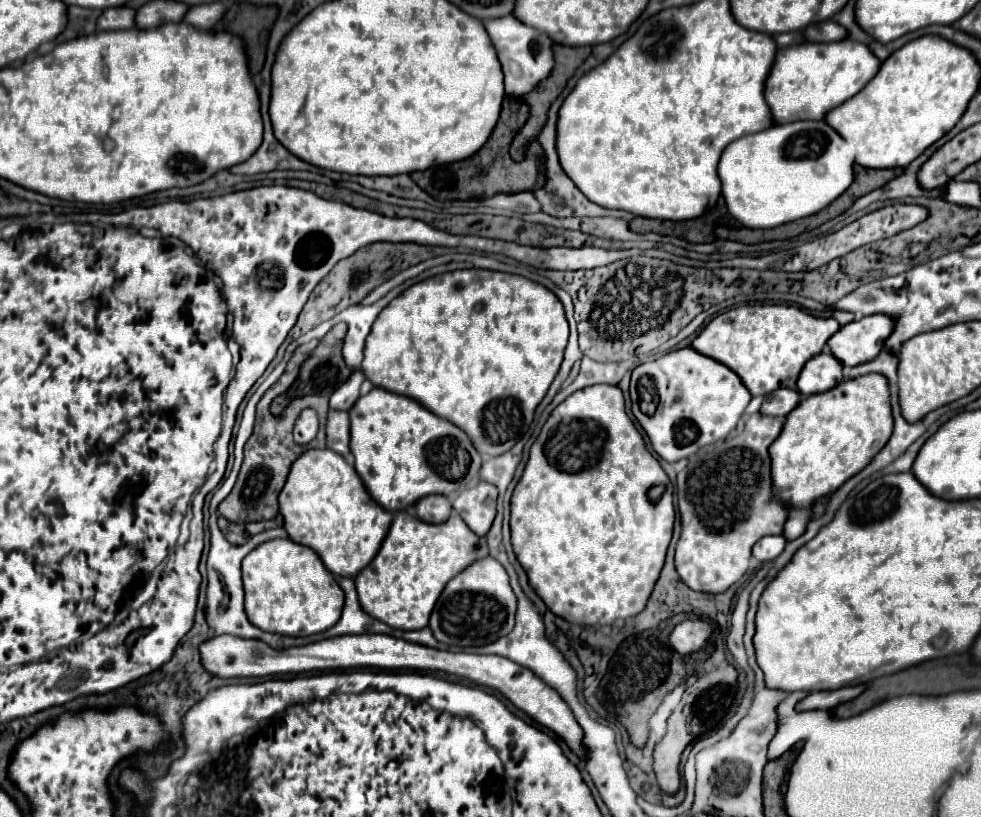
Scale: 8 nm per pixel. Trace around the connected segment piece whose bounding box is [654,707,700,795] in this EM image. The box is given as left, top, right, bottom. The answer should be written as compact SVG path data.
M678 707L668 719L664 739L654 747L654 773L660 789L668 795L676 793L680 787L680 773L678 773L680 753L696 737L696 731L700 729L696 729L696 725L692 725L690 721L680 725L680 707Z

